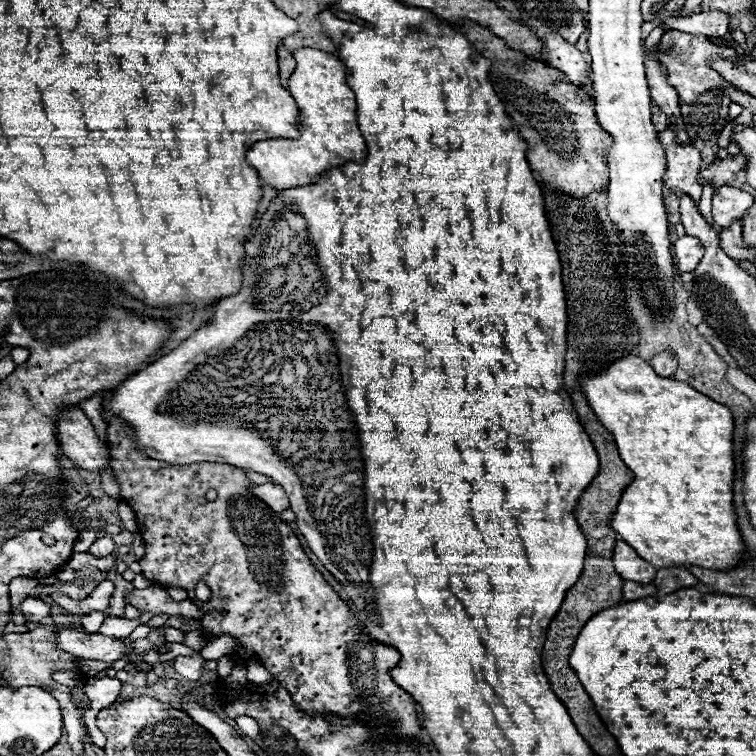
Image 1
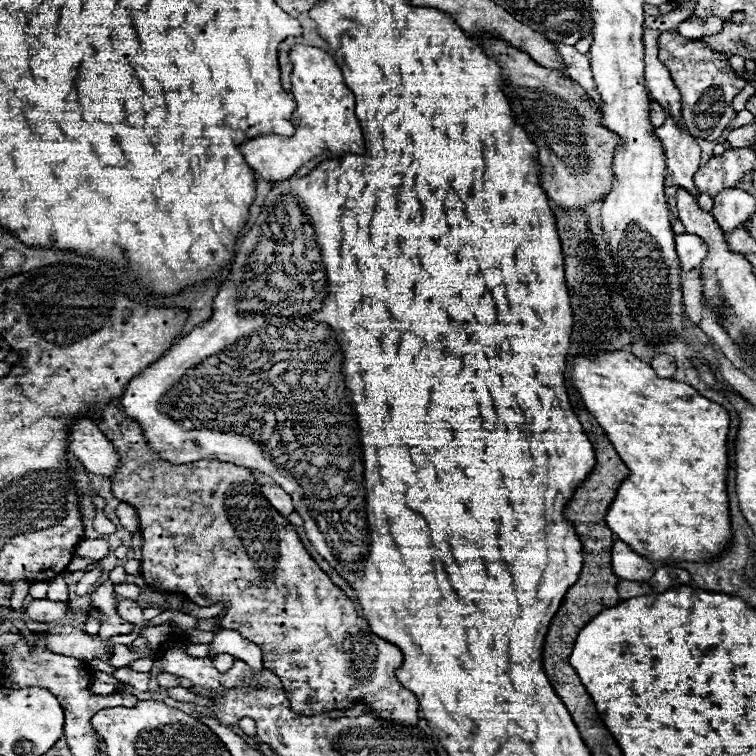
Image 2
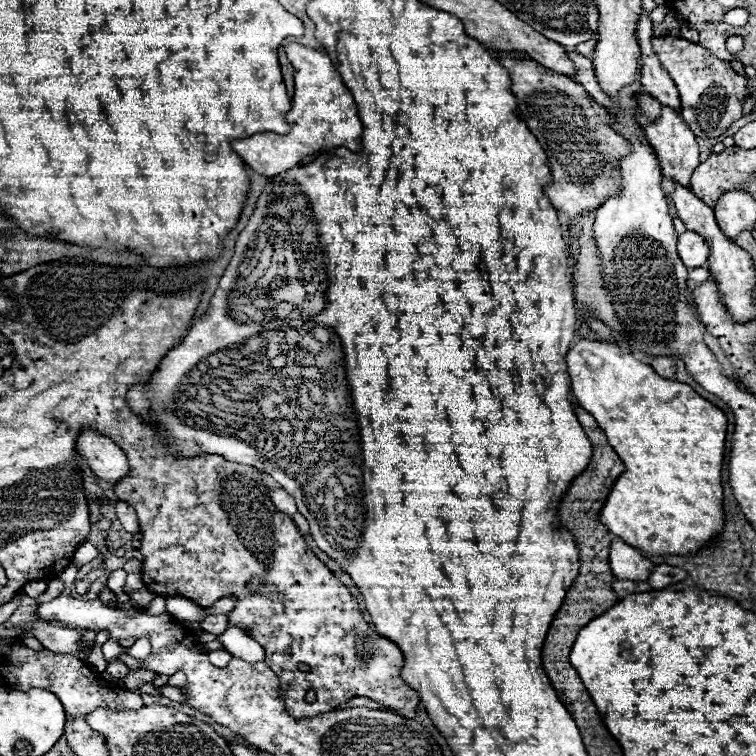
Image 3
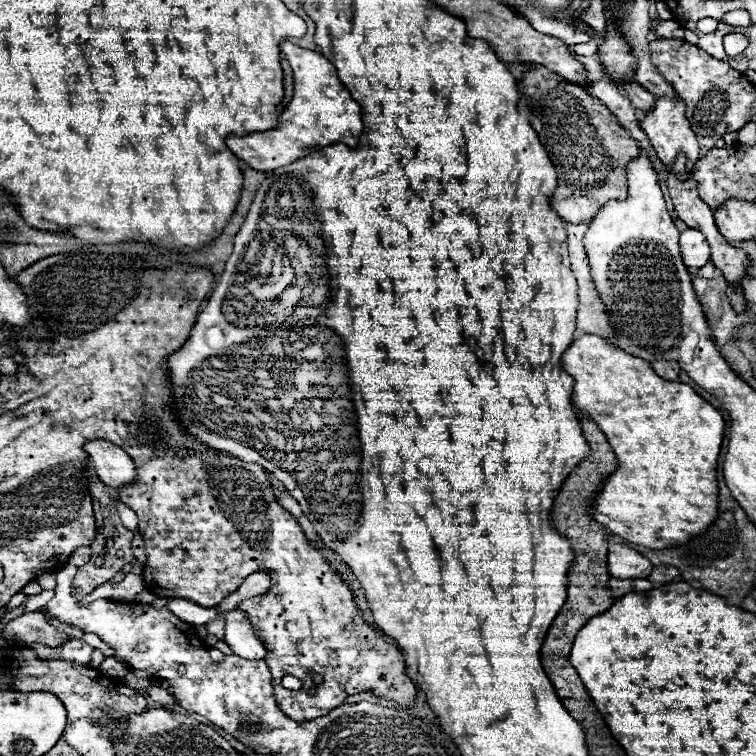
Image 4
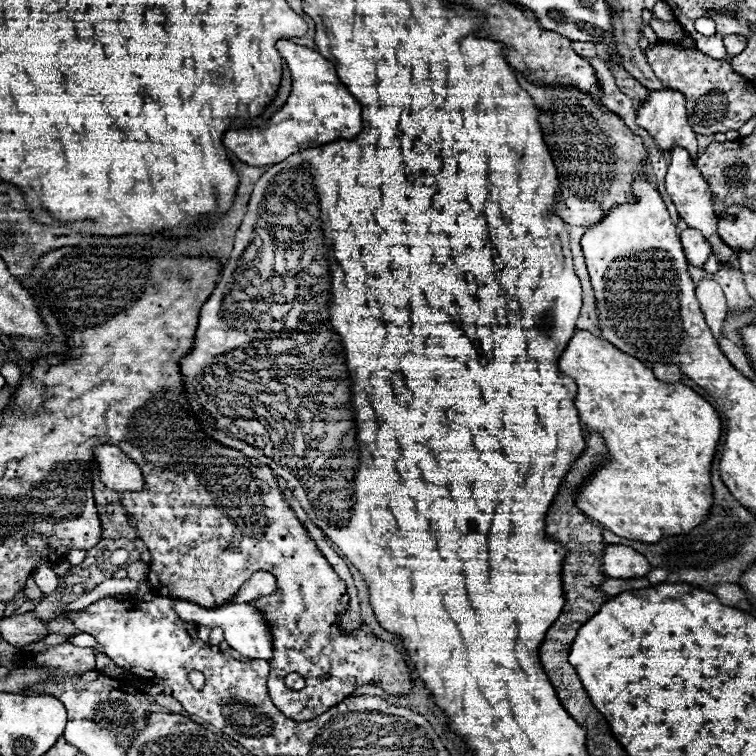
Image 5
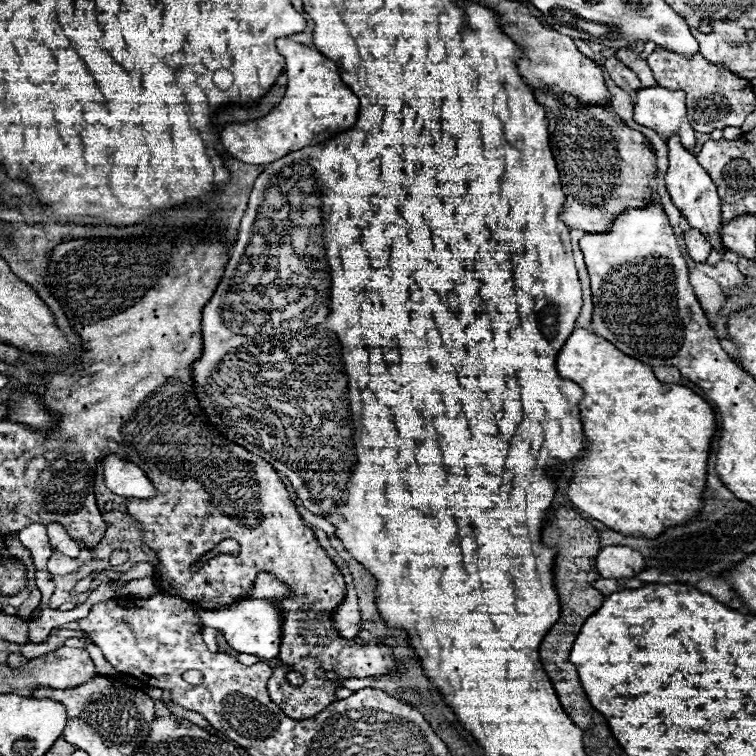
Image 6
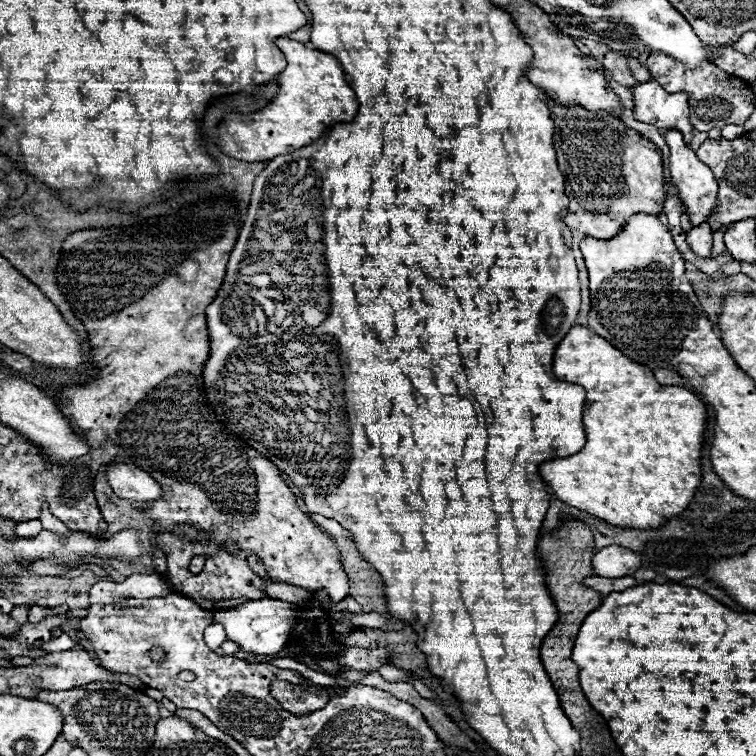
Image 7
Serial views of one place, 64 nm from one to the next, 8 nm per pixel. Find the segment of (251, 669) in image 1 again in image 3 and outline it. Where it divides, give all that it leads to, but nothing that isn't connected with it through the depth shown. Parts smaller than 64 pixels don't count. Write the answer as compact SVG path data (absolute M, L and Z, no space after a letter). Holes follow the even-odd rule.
M228 626L220 636L218 642L222 644L222 650L230 652L236 658L242 658L250 664L262 662L264 660L264 648L252 640L244 630L236 628L236 626Z

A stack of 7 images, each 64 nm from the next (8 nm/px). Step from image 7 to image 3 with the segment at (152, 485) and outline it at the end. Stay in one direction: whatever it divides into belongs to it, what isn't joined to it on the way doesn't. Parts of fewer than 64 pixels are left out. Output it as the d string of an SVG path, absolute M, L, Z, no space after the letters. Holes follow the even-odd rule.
M82 430L76 438L76 452L88 462L92 472L108 482L128 476L128 460L124 452L96 430Z

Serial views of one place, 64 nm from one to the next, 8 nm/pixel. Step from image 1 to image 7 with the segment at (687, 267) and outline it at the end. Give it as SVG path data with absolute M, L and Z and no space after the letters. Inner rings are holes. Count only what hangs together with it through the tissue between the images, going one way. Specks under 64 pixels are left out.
M708 224L696 226L686 234L686 242L690 244L692 252L698 254L698 258L710 258L712 250L712 230Z

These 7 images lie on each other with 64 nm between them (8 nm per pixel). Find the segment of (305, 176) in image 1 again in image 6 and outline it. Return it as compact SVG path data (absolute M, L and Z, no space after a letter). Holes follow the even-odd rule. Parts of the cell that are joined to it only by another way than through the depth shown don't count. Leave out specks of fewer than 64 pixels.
M278 38L276 46L278 52L286 58L286 96L268 116L248 124L230 124L220 134L220 142L224 140L224 148L234 158L246 164L272 164L290 152L326 142L338 132L354 128L358 120L358 98L340 80L338 66L332 60L328 60L310 46L292 42L290 38Z

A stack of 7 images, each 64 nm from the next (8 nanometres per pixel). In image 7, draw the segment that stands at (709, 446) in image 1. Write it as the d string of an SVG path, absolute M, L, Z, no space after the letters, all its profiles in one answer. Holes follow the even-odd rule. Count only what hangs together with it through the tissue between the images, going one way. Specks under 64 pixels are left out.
M572 326L556 348L554 374L560 380L584 386L588 404L583 407L586 446L574 456L544 462L538 470L550 490L568 506L594 514L612 526L662 528L668 518L680 516L692 504L702 478L700 464L708 420L704 402L688 388L658 384L650 368L630 360L584 326Z

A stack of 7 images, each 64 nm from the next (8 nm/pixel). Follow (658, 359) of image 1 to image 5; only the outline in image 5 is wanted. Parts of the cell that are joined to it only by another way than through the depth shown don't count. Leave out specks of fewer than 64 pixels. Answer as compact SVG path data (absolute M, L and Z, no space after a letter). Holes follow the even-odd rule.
M654 364L652 366L654 374L662 382L678 382L680 380L680 368L676 364Z

